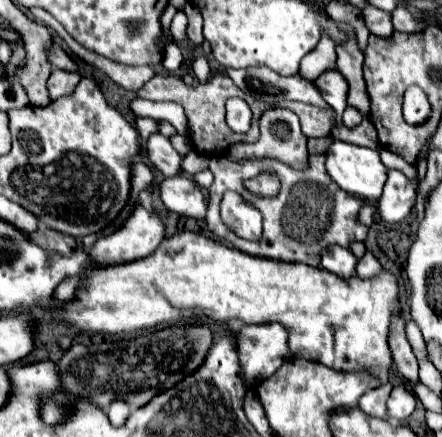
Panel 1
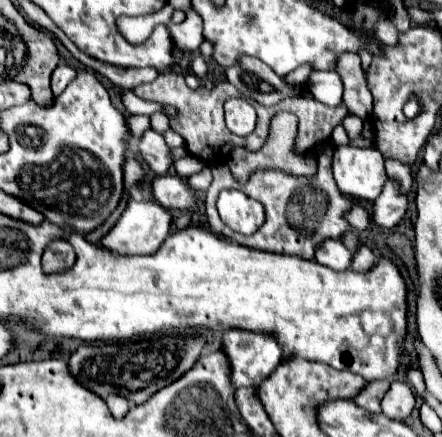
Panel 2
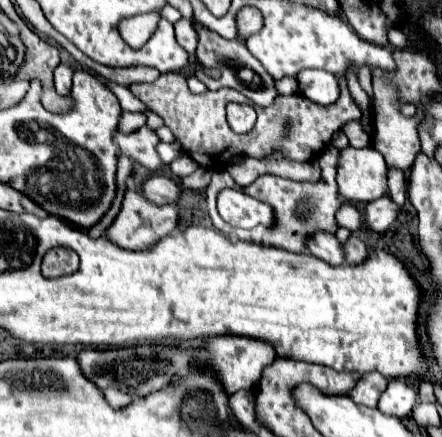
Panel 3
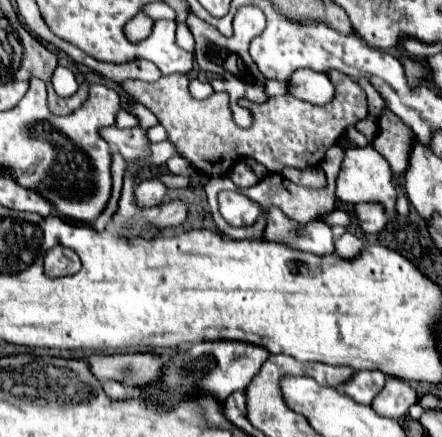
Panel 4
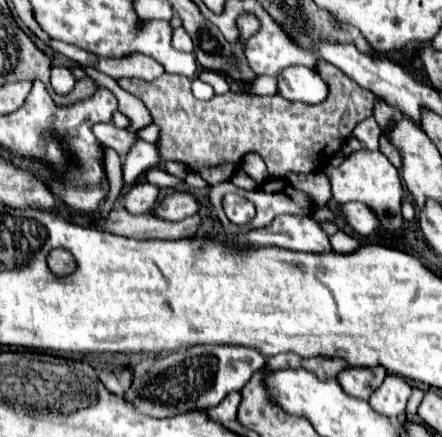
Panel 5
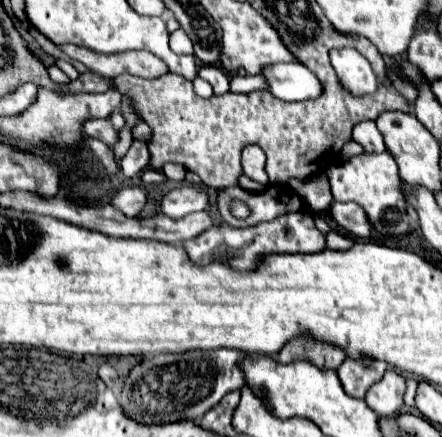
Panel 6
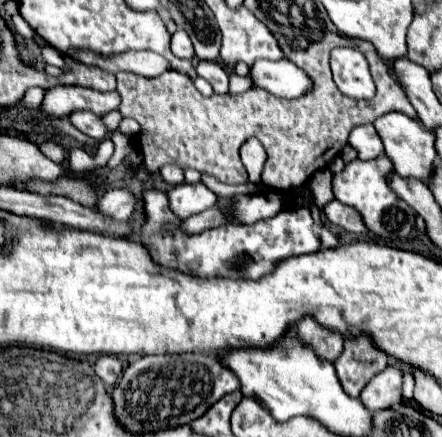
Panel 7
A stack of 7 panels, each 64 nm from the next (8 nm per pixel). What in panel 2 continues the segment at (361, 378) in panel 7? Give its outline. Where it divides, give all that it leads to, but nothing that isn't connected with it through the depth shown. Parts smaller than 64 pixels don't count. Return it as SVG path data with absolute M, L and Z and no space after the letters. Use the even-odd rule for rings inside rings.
M388 380L370 382L368 388L364 388L364 390L354 398L354 402L356 402L358 406L362 406L364 410L368 410L368 412L380 414L380 400L382 400L384 392L388 392L388 388L390 388L390 382L388 382Z

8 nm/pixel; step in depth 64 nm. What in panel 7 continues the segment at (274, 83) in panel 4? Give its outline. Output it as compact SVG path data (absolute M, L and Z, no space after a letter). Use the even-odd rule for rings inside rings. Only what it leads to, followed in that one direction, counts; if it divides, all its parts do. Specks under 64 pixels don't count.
M232 74L232 76L230 76L230 92L232 92L232 94L250 90L252 86L254 86L254 82L252 82L250 76L238 76L238 74Z

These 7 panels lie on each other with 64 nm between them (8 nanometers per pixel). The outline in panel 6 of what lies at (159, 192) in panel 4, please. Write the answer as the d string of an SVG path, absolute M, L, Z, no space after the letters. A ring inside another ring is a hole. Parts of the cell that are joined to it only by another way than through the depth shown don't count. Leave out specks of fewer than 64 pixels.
M142 186L122 188L122 190L118 190L116 196L112 198L112 204L114 204L116 208L120 208L126 216L138 216L146 202L148 202L148 196L146 196L146 190L144 190Z

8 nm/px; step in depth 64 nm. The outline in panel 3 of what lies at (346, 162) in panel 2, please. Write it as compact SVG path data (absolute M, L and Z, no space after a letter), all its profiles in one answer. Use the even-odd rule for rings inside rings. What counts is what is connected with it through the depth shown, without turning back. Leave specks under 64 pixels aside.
M344 148L338 156L338 190L348 202L370 202L388 194L388 166L376 148Z

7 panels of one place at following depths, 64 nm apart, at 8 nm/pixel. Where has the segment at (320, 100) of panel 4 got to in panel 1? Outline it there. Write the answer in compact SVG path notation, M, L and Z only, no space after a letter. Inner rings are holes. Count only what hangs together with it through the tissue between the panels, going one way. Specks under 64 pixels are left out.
M328 70L328 72L320 74L320 78L316 80L316 88L320 90L322 98L334 108L337 116L340 117L340 121L336 122L342 124L342 114L344 108L348 106L346 104L346 96L348 96L348 82L346 82L346 78L338 70Z

